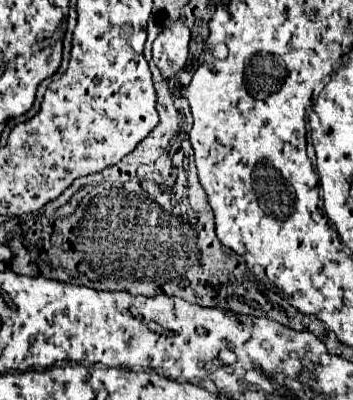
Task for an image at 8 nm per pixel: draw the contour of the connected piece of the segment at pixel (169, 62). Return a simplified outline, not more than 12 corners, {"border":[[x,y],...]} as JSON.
{"border":[[177,21],[153,41],[165,79],[185,67],[189,27]]}

